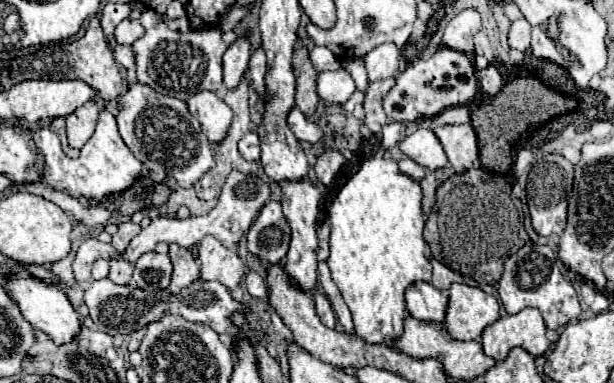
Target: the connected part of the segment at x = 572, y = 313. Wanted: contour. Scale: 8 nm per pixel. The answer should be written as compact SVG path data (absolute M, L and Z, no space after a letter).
M529 241L515 255L511 255L505 261L505 271L503 277L499 279L497 291L507 313L519 313L525 307L535 307L541 311L547 329L563 327L571 319L577 319L581 313L581 305L575 289L571 287L571 283L563 279L557 265L557 255L547 245L539 247Z

